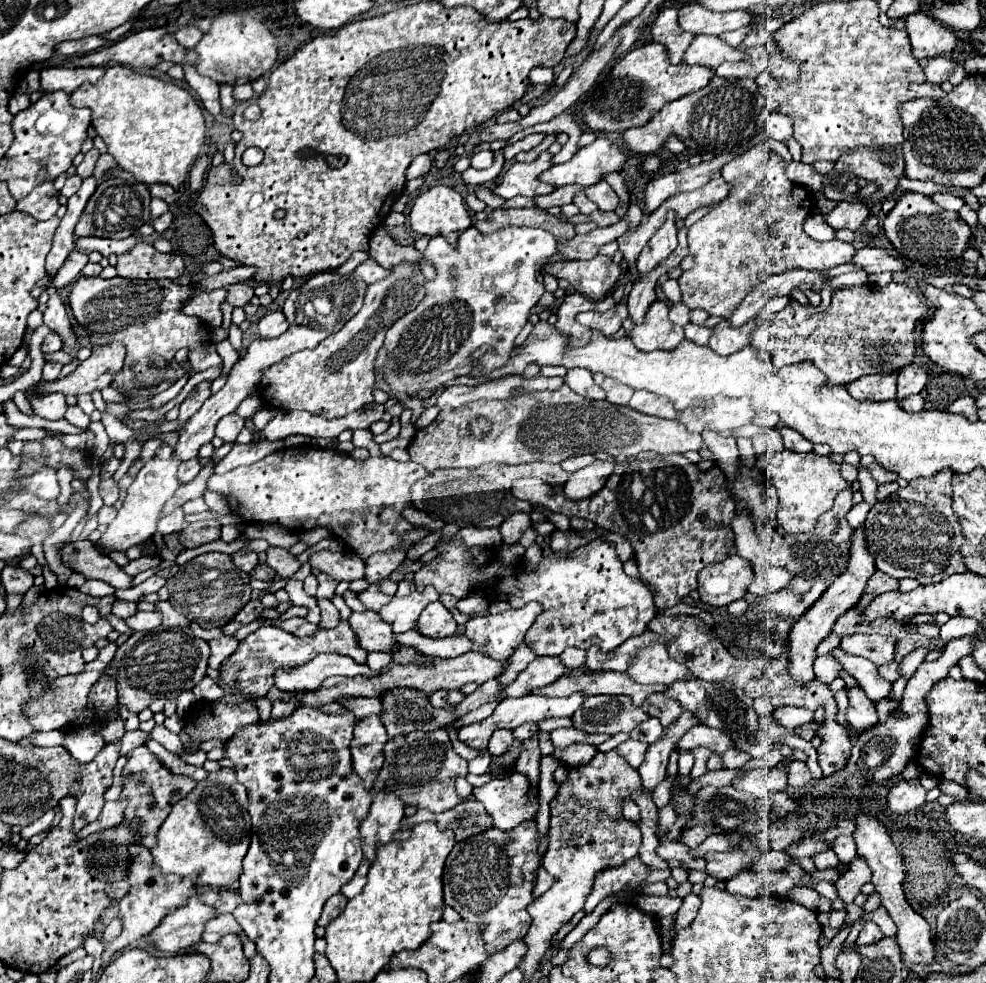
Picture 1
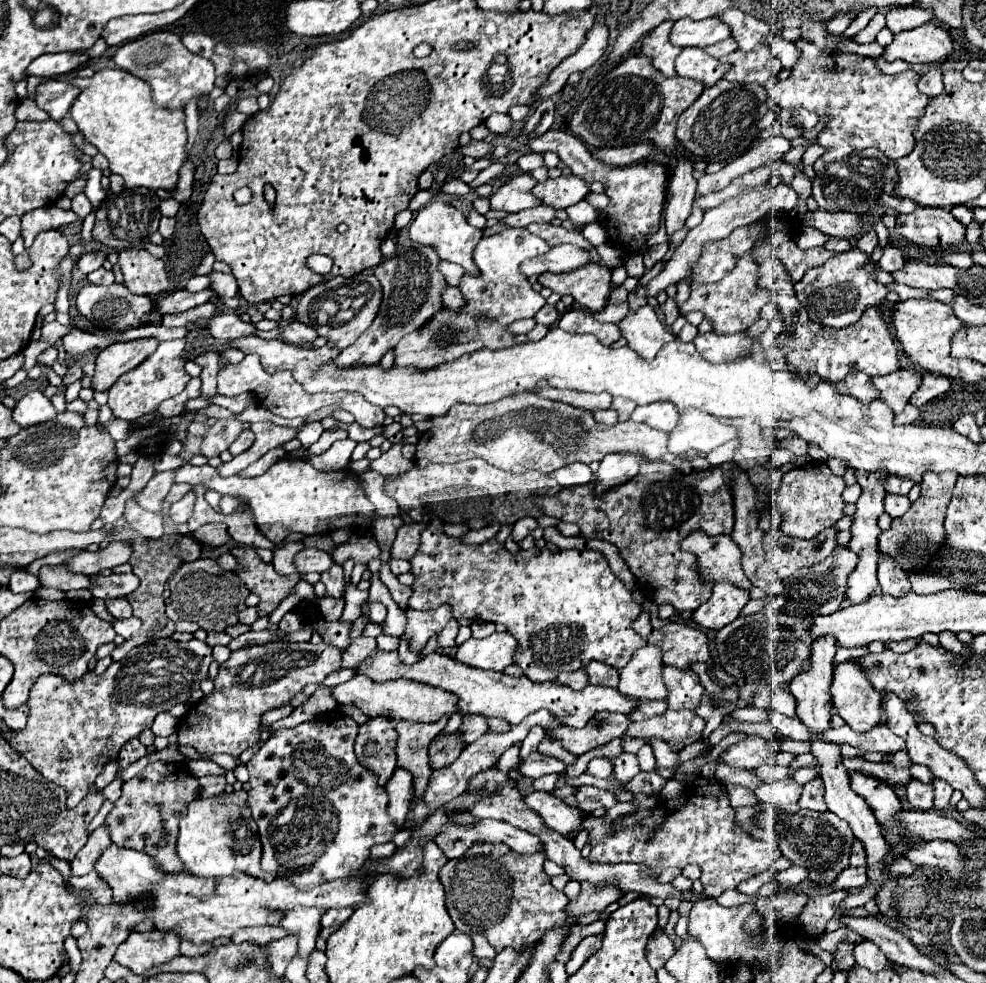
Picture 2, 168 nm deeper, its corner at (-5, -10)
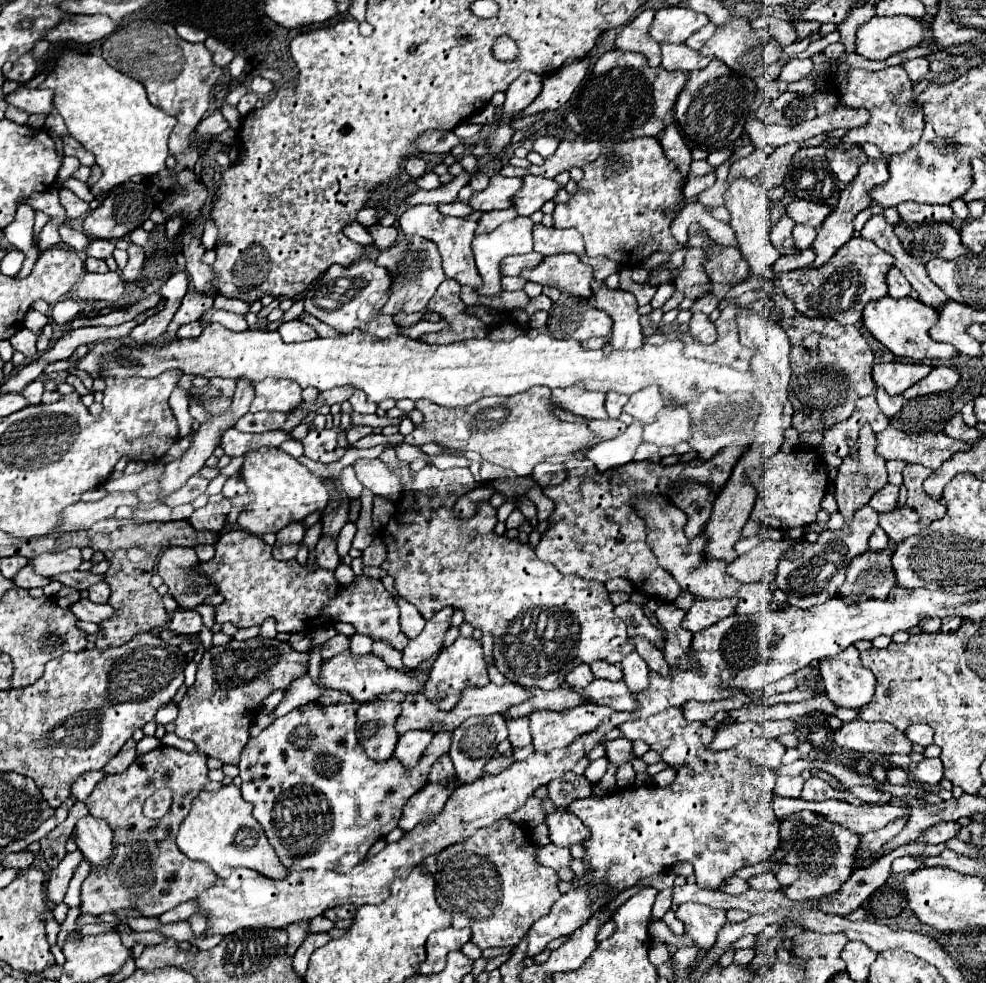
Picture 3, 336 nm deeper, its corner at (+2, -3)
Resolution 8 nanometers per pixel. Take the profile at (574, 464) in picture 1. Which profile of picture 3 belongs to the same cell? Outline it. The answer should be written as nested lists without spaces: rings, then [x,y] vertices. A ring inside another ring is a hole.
[[[542,461],[534,467],[532,479],[536,479],[540,487],[558,485],[566,479],[566,465],[564,463],[546,463],[546,461]]]

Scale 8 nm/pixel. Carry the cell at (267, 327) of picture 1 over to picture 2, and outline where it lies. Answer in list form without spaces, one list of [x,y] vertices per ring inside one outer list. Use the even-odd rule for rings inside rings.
[[[297,320],[289,322],[289,324],[283,324],[283,328],[281,328],[281,340],[289,342],[289,344],[295,344],[295,346],[311,344],[315,338],[317,338],[317,330],[313,326],[305,326]]]

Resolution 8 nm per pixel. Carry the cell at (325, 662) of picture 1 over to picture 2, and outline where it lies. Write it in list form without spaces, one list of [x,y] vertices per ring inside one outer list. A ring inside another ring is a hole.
[[[353,676],[349,682],[333,688],[333,696],[339,704],[355,704],[369,718],[387,716],[391,720],[411,720],[411,722],[433,724],[443,716],[451,716],[451,714],[459,712],[459,708],[457,708],[459,698],[457,696],[453,696],[445,690],[433,690],[431,686],[421,686],[417,682],[405,682],[405,680],[377,684],[377,682],[369,682],[369,678]]]

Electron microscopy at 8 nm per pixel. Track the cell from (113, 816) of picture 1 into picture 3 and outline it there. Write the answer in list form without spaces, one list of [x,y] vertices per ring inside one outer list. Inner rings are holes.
[[[76,849],[72,853],[68,853],[56,869],[52,869],[50,879],[48,879],[48,889],[46,889],[46,895],[52,903],[62,903],[66,889],[68,889],[68,883],[70,883],[74,871],[78,869],[80,861],[82,861],[82,851]]]

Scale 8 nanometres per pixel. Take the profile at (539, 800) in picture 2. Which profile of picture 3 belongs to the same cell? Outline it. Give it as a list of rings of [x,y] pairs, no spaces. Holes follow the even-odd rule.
[[[562,807],[546,815],[546,825],[550,829],[550,841],[558,847],[572,847],[574,843],[582,843],[588,837],[584,823]]]

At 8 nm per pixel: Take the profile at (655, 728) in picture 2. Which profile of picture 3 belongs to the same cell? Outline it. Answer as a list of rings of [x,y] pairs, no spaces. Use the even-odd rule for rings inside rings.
[[[672,707],[672,709],[666,709],[666,711],[658,713],[658,715],[646,717],[646,719],[632,719],[632,721],[626,721],[626,723],[622,723],[618,729],[620,729],[622,735],[624,735],[626,739],[630,739],[630,741],[636,741],[636,739],[646,741],[646,743],[650,745],[650,748],[656,751],[666,764],[678,770],[676,779],[674,779],[668,787],[656,787],[656,785],[648,785],[648,787],[628,787],[628,789],[620,789],[620,791],[616,791],[616,793],[610,793],[610,795],[606,795],[606,797],[602,797],[602,799],[598,799],[598,797],[592,795],[592,797],[588,797],[588,799],[578,799],[578,801],[574,801],[574,803],[568,805],[568,811],[572,811],[576,817],[580,817],[582,823],[584,823],[584,825],[588,827],[588,831],[590,831],[590,837],[586,839],[586,843],[582,843],[582,847],[584,847],[584,871],[586,871],[586,875],[582,875],[580,879],[574,877],[570,891],[564,893],[564,895],[560,895],[560,899],[554,903],[552,911],[550,911],[546,917],[538,919],[538,921],[534,923],[534,927],[530,927],[530,931],[528,931],[526,937],[524,937],[524,941],[528,943],[528,947],[526,947],[526,957],[538,955],[552,939],[556,939],[556,937],[560,937],[560,935],[570,935],[570,933],[574,933],[578,927],[582,927],[582,925],[586,923],[586,919],[590,919],[590,915],[594,913],[594,909],[600,909],[606,901],[610,901],[610,899],[614,899],[618,893],[630,889],[630,887],[636,885],[640,879],[650,877],[650,875],[656,875],[656,873],[662,873],[662,871],[670,869],[670,867],[672,867],[674,863],[678,863],[678,861],[690,861],[690,863],[694,865],[694,875],[696,875],[698,887],[704,887],[704,889],[718,889],[718,887],[720,887],[728,877],[732,877],[738,869],[768,859],[768,857],[778,849],[778,845],[780,845],[780,837],[778,837],[778,819],[776,819],[776,815],[774,815],[774,811],[772,811],[772,807],[770,807],[770,801],[768,801],[768,799],[772,797],[772,789],[774,789],[772,775],[768,775],[768,769],[760,769],[760,767],[756,767],[754,763],[750,763],[750,761],[746,761],[746,759],[740,759],[732,749],[728,749],[728,751],[718,751],[718,753],[708,751],[706,745],[710,743],[712,737],[710,737],[710,727],[708,727],[706,723],[702,723],[702,721],[688,721],[688,719],[684,719],[682,709],[674,709],[674,707]],[[602,885],[608,887],[608,893],[600,893],[600,895],[596,895],[596,897],[590,897],[590,889],[592,889],[592,887],[602,887]]]

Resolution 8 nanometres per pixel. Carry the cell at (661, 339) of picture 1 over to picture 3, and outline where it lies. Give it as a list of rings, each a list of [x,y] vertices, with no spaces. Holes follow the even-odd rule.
[[[602,281],[592,283],[596,307],[606,311],[612,321],[612,335],[610,343],[614,349],[638,349],[644,345],[644,333],[638,315],[636,297],[622,289],[608,289]]]

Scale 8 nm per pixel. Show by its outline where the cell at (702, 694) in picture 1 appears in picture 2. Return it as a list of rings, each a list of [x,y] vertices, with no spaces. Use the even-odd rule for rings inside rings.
[[[663,666],[663,682],[669,690],[669,710],[695,710],[703,696],[699,678],[691,670],[675,670],[673,666]]]

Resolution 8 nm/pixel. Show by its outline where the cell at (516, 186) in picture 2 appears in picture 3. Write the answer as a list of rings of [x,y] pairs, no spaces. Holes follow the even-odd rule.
[[[494,175],[490,177],[490,185],[474,193],[470,199],[470,207],[474,211],[494,211],[494,209],[508,209],[512,207],[512,197],[520,191],[522,179],[520,177],[504,177],[504,175]]]

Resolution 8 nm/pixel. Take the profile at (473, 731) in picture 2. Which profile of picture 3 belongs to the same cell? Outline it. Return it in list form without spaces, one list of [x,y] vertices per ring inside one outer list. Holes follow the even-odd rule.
[[[312,701],[312,703],[306,703],[306,705],[302,705],[302,707],[292,709],[292,711],[290,711],[288,715],[284,715],[284,717],[278,717],[278,719],[276,719],[272,725],[268,725],[258,737],[254,737],[254,739],[250,739],[250,741],[246,743],[246,747],[244,747],[244,751],[242,751],[242,757],[240,757],[240,763],[238,763],[238,767],[240,767],[240,777],[242,777],[242,797],[244,797],[248,803],[254,805],[252,815],[254,815],[254,819],[262,825],[262,829],[264,829],[264,833],[266,833],[266,837],[268,837],[268,841],[270,841],[270,845],[274,847],[274,851],[276,851],[278,857],[280,857],[280,855],[308,855],[308,853],[312,855],[312,853],[314,853],[314,867],[318,867],[321,870],[334,869],[340,873],[348,872],[348,869],[354,868],[360,859],[366,857],[368,849],[370,849],[380,837],[388,835],[394,827],[398,827],[398,821],[400,821],[400,817],[402,817],[402,809],[404,809],[406,801],[408,801],[418,789],[424,787],[424,783],[428,781],[428,771],[430,771],[432,763],[434,763],[442,753],[448,753],[448,751],[450,751],[452,731],[438,731],[438,733],[434,733],[434,739],[432,739],[432,743],[428,745],[428,749],[424,751],[420,763],[418,763],[412,771],[406,771],[394,757],[388,759],[388,761],[384,761],[384,763],[378,763],[378,761],[370,759],[370,757],[364,753],[364,749],[360,747],[360,743],[358,743],[358,739],[356,739],[356,707],[358,707],[356,703],[350,703],[350,705],[328,705],[328,707],[326,707],[326,705],[320,705],[320,703]]]

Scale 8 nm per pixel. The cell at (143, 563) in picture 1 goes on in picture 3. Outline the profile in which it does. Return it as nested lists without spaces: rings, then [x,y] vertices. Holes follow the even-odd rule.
[[[72,571],[72,573],[62,573],[58,577],[54,577],[56,581],[68,585],[68,587],[74,587],[78,591],[86,591],[90,589],[96,581],[104,581],[104,575],[98,575],[98,573],[92,573],[92,571]]]

